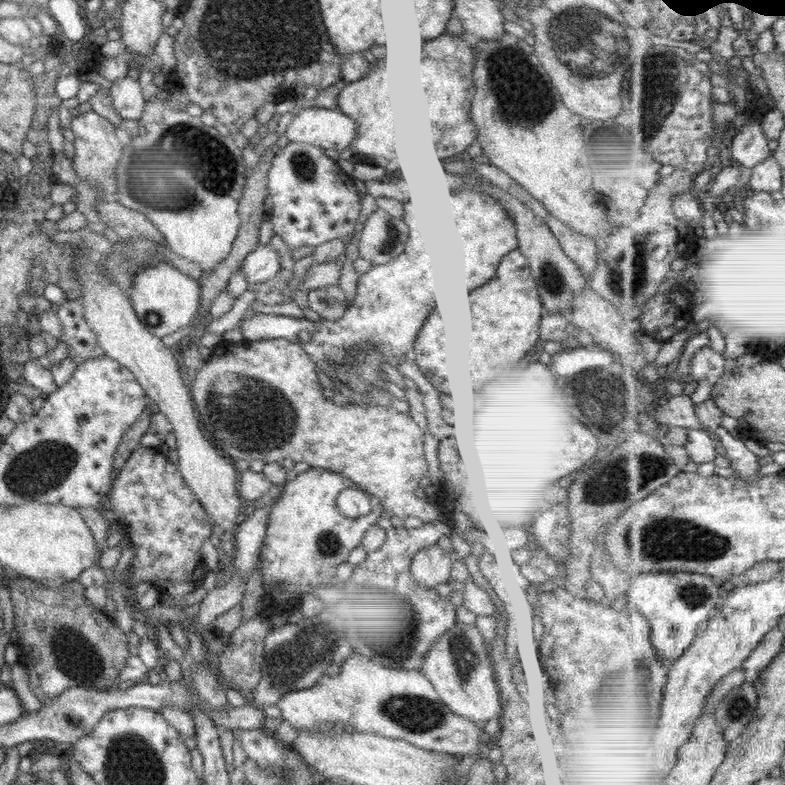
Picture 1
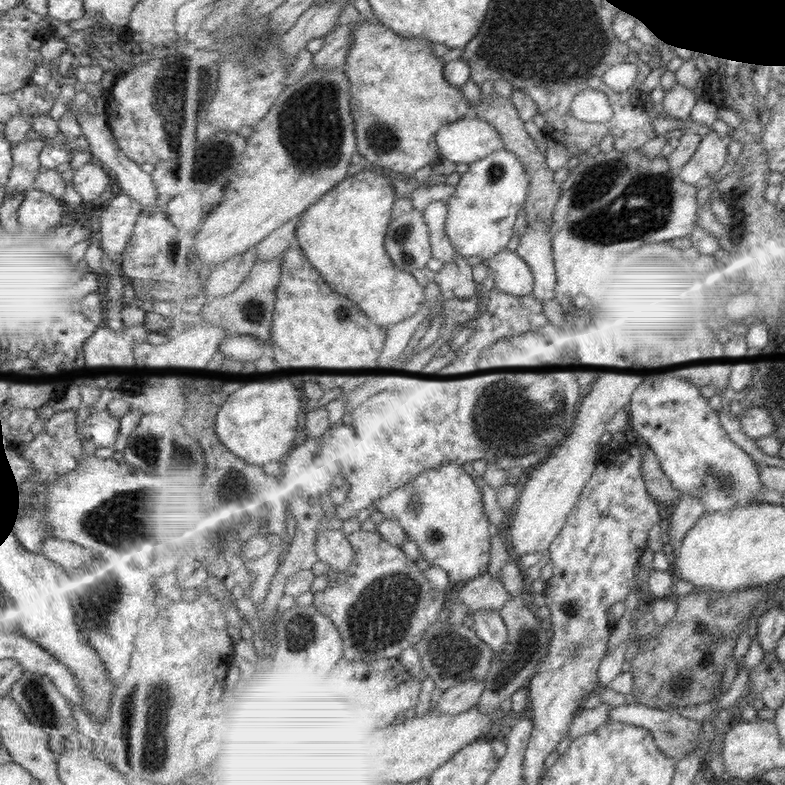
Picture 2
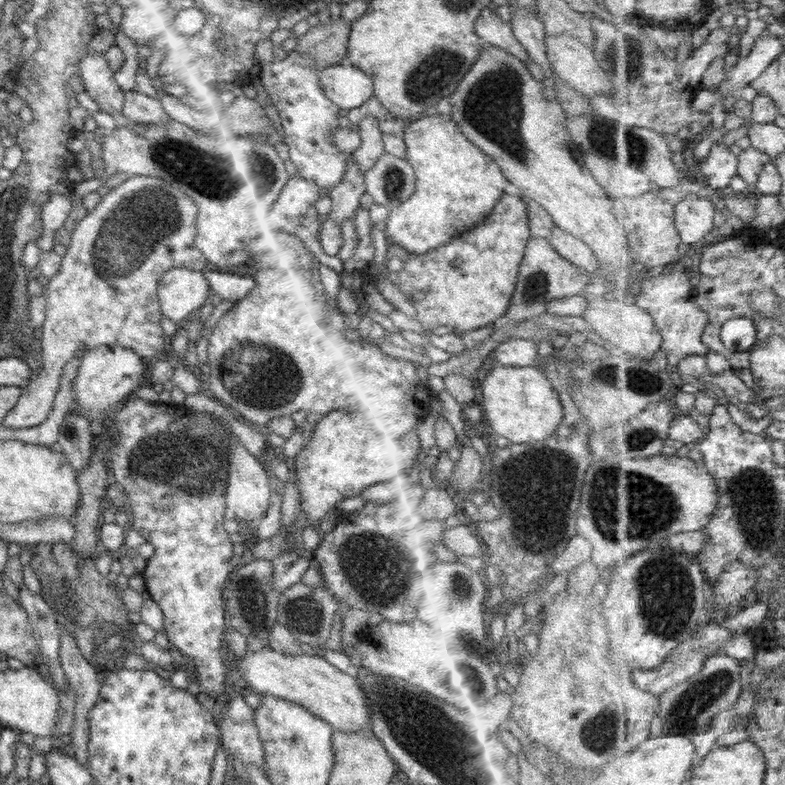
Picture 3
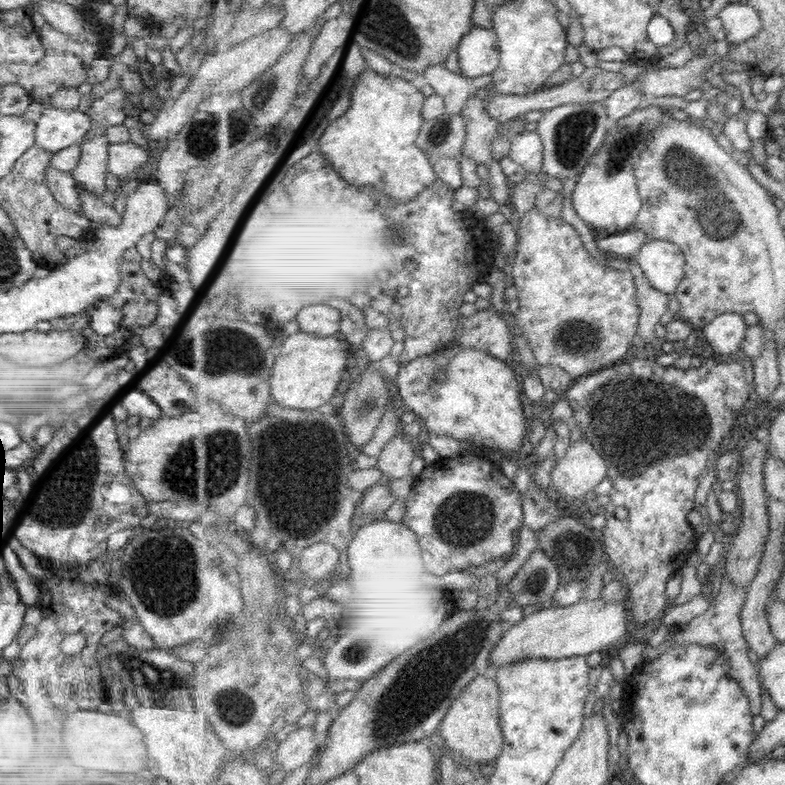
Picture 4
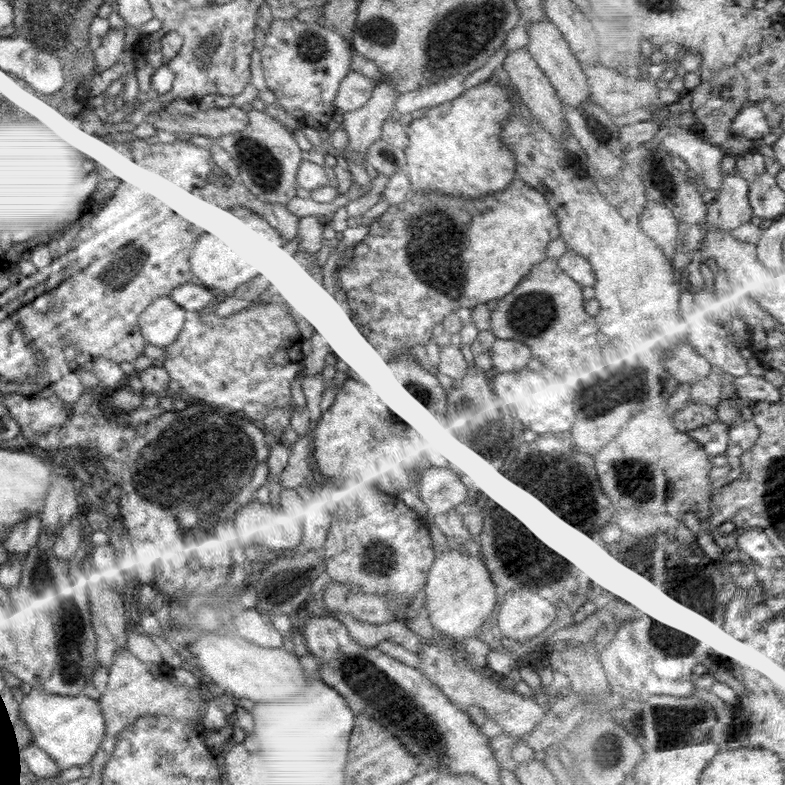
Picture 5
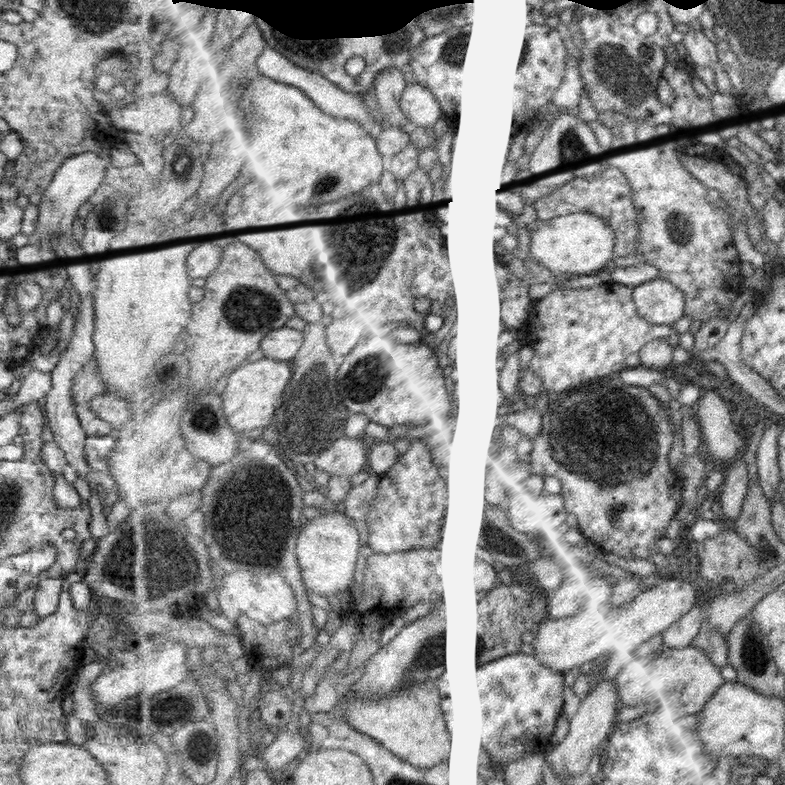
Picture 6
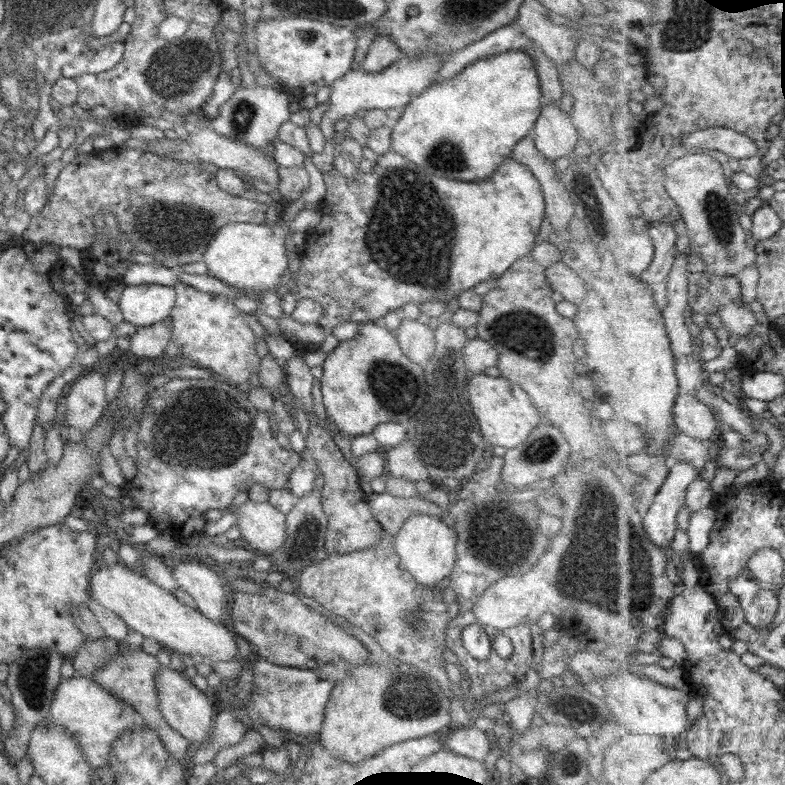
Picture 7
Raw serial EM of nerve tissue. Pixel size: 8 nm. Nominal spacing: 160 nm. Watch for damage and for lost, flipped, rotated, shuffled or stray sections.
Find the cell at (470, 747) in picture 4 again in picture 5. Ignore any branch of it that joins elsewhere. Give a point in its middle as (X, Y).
(376, 764)

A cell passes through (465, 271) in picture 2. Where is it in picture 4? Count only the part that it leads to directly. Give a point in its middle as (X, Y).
(480, 128)

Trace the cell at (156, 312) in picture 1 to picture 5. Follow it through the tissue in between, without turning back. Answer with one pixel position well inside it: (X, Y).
(161, 321)

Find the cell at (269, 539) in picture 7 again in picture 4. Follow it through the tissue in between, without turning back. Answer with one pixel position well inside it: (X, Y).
(576, 475)

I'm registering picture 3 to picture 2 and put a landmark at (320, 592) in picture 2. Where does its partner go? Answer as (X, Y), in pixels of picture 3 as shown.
(448, 558)

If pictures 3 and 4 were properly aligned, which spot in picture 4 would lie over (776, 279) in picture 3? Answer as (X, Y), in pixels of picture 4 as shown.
(66, 258)

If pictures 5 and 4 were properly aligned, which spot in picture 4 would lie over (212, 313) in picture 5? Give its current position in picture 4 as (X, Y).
(618, 259)

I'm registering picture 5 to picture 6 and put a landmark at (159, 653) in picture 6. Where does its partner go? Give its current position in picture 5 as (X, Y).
(632, 667)

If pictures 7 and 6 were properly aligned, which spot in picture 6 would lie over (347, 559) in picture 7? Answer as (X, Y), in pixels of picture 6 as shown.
(416, 546)

